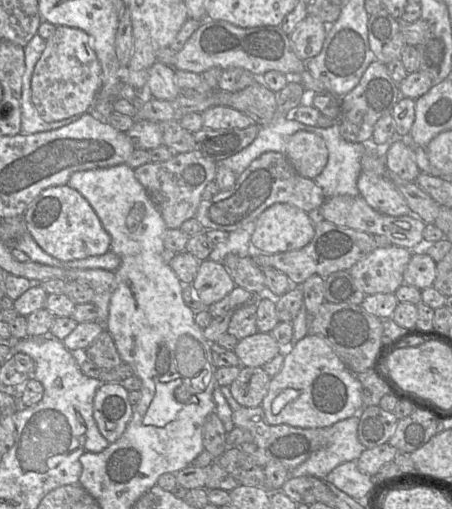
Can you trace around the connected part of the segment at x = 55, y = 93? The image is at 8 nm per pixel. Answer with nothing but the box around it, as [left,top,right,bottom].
[31,26,101,123]

